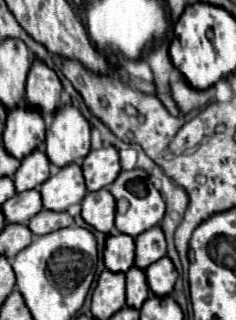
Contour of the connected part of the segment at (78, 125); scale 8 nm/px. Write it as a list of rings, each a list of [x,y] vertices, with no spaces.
[[[73,105],[57,109],[45,141],[49,161],[59,169],[81,161],[89,153],[89,135],[87,119]]]

